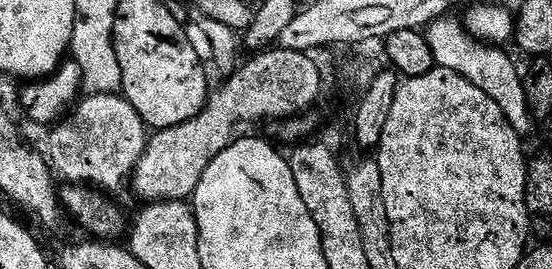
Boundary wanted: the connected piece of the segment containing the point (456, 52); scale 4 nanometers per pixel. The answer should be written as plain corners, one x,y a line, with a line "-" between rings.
456,17
435,19
426,28
428,44
430,49
434,49
436,65
450,69
466,77
474,85
478,85
478,89
482,89
482,93
486,93
486,97
490,97
490,101
494,101
494,105
498,105
498,109
506,113
506,121
510,121
510,125
514,125
516,131
527,133
534,126
534,120
528,113
521,72
519,70
516,72
511,57
504,52
504,49
490,43
483,43
464,26
459,18
452,18

